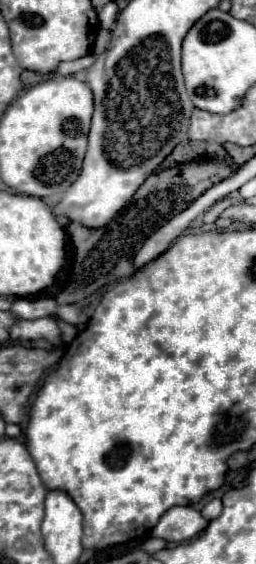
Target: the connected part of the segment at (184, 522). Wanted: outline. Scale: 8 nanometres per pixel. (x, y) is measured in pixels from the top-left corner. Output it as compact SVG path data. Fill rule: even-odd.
M174 506L164 514L164 518L160 518L150 536L166 542L184 542L202 532L206 524L208 522L202 518L202 514L192 506Z

